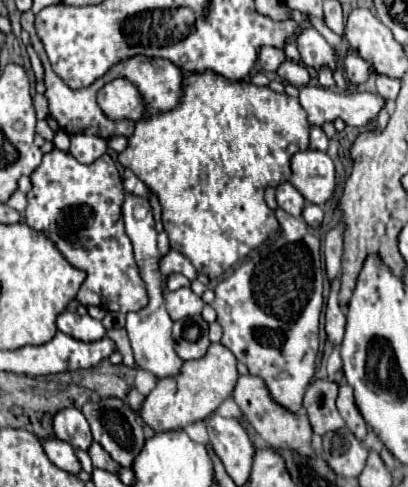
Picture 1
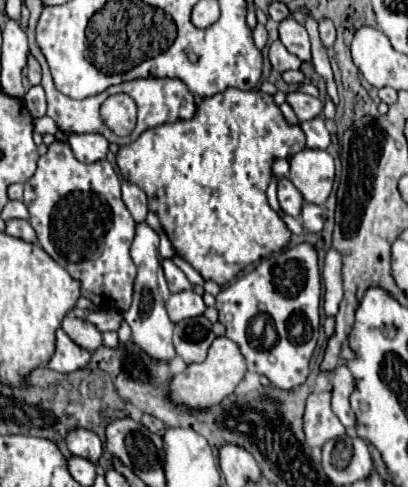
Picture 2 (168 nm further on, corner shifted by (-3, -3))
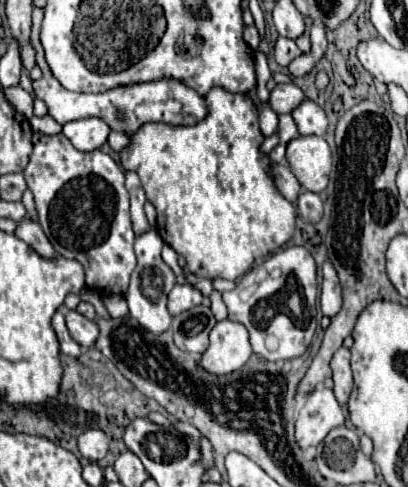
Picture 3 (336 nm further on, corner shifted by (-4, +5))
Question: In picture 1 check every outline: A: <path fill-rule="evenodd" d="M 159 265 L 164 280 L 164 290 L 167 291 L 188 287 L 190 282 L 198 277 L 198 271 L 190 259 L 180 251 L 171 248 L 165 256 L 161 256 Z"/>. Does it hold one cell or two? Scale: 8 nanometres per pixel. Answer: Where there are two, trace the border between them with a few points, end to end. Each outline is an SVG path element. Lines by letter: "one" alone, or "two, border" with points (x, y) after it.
A: two, border (164, 281), (172, 272), (180, 272), (190, 281)

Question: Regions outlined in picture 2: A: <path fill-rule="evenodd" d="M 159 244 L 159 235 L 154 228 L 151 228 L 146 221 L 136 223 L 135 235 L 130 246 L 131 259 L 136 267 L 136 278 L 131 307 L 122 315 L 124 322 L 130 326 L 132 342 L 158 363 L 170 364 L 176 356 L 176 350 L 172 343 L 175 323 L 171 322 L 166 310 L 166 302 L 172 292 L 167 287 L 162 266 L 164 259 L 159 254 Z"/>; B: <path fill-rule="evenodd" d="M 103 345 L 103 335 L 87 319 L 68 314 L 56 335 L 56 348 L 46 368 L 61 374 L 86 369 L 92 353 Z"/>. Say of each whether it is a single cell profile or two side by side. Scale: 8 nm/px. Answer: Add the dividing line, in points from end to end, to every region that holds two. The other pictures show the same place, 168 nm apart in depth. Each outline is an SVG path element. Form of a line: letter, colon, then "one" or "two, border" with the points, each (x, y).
A: one
B: two, border (60, 326), (79, 346), (91, 353)

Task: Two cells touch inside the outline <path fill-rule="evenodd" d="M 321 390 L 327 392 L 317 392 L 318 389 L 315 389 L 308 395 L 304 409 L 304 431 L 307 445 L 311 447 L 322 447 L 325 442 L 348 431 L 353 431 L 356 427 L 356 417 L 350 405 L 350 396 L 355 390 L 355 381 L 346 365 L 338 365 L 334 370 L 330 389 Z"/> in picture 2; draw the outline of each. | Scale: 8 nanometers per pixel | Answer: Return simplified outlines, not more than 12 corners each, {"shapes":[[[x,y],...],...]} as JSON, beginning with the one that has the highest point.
{"shapes":[[[338,365],[331,382],[332,409],[347,431],[356,427],[350,396],[355,381]],[[315,389],[304,409],[307,445],[348,432],[333,412],[332,391]]]}

